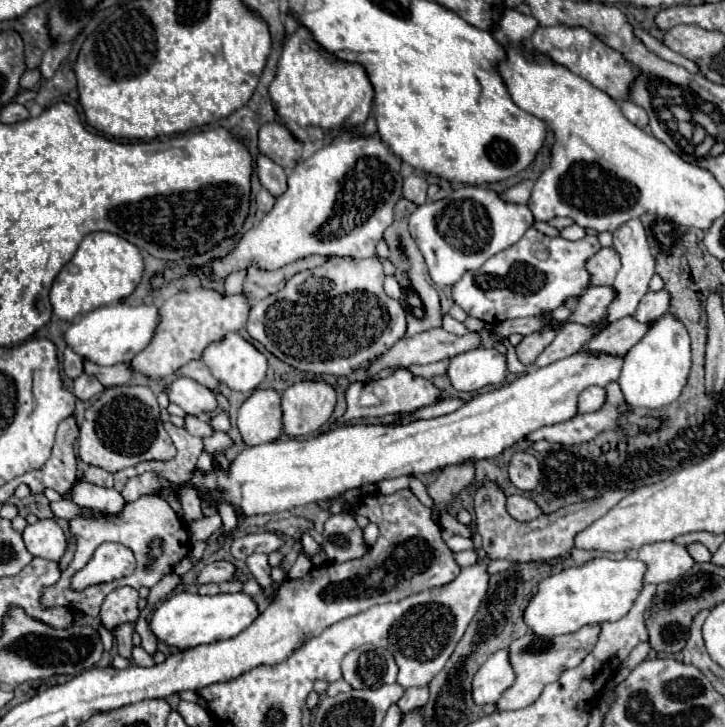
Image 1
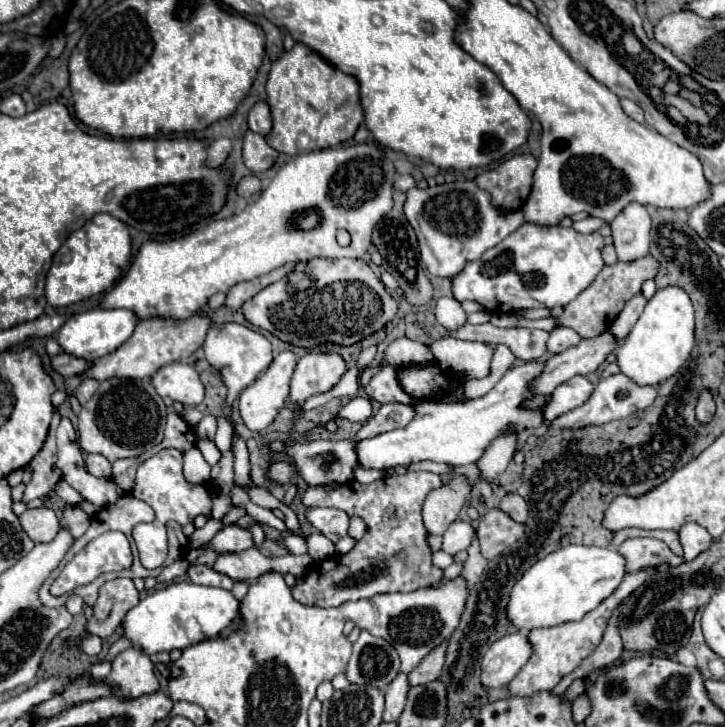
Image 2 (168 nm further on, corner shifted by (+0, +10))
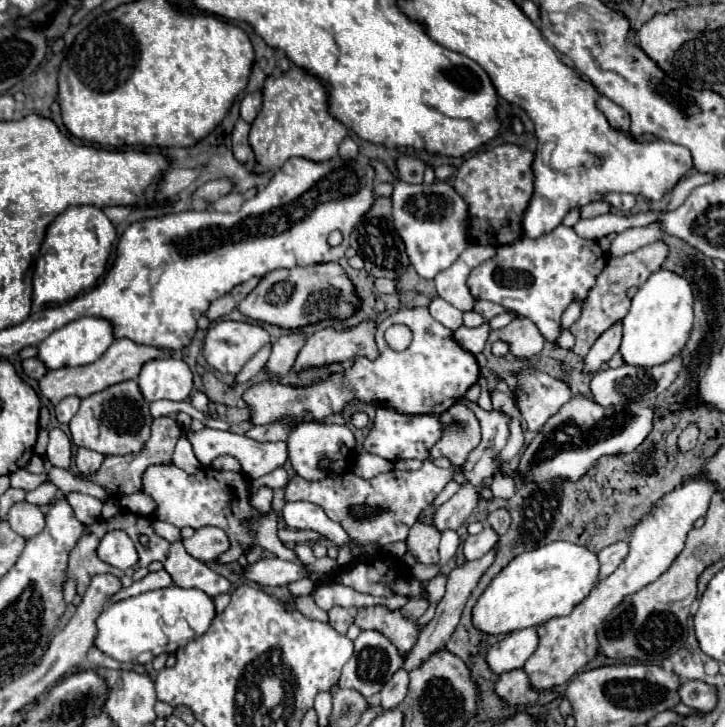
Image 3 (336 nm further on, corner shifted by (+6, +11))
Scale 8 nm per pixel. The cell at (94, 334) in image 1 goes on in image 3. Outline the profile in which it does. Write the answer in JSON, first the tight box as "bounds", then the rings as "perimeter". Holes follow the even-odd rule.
{"bounds":[39,316,115,370],"perimeter":[[[83,316],[79,320],[73,320],[65,324],[63,328],[55,330],[49,334],[41,344],[39,344],[39,358],[45,362],[49,370],[57,370],[63,366],[83,366],[95,362],[115,340],[113,334],[113,324],[105,318],[95,318],[95,316]]]}

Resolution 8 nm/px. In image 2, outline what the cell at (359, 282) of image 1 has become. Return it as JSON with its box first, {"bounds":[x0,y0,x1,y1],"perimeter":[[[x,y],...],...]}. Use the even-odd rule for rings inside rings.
{"bounds":[243,259,397,347],"perimeter":[[[313,259],[301,263],[291,275],[265,287],[243,305],[243,315],[249,323],[297,347],[321,343],[353,345],[383,329],[395,313],[397,301],[361,259]],[[287,279],[293,279],[293,295],[287,291]]]}

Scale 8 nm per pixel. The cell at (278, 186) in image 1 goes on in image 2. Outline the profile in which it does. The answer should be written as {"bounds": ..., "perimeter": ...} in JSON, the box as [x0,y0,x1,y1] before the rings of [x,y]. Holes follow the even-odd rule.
{"bounds":[243,131,279,173],"perimeter":[[[253,131],[245,133],[245,139],[243,139],[243,161],[245,161],[245,167],[249,171],[261,173],[261,171],[271,169],[271,165],[275,163],[277,155],[279,153],[267,145],[263,135],[253,133]]]}

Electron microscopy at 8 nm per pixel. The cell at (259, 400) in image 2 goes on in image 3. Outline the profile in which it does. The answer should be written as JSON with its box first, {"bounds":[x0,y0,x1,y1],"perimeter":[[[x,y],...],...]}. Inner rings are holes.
{"bounds":[267,334,305,376],"perimeter":[[[287,334],[281,336],[271,350],[271,356],[267,360],[267,372],[273,376],[285,376],[291,368],[293,362],[301,350],[301,346],[305,344],[305,336],[303,334]]]}

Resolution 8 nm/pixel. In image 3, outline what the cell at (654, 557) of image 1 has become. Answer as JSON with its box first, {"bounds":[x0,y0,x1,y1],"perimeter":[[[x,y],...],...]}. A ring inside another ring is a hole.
{"bounds":[597,542,629,578],"perimeter":[[[615,542],[607,548],[603,548],[597,556],[599,556],[599,564],[601,564],[601,578],[607,578],[611,572],[615,572],[615,568],[619,568],[619,564],[627,558],[629,552],[629,544],[627,542]]]}

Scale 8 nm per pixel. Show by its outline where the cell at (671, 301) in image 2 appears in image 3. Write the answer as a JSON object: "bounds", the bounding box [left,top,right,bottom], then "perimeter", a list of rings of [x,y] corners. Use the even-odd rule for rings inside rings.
{"bounds":[621,270,693,368],"perimeter":[[[657,270],[633,296],[629,314],[623,318],[621,356],[625,364],[653,368],[681,352],[693,326],[693,292],[685,278],[669,270]]]}

